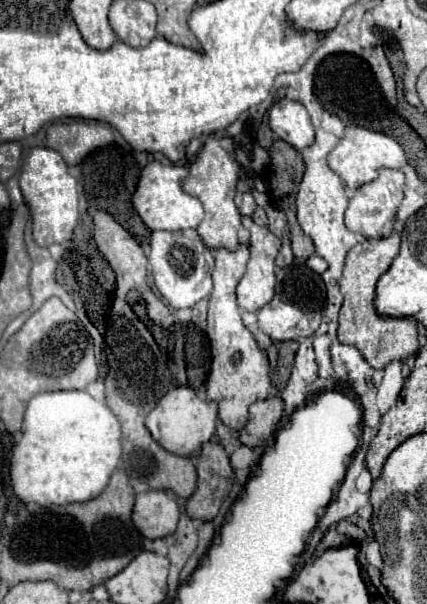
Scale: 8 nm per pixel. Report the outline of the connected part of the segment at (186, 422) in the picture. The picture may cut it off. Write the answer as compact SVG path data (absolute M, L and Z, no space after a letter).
M189 386L169 390L145 420L149 432L165 450L187 458L197 458L201 454L201 446L213 436L215 424L217 424L217 404L199 400L195 390Z

